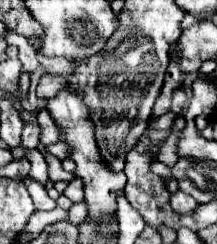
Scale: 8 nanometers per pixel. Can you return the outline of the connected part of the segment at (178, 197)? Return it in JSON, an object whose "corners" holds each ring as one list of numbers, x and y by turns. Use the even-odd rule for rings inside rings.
{"corners":[[178,190,176,194,172,194,170,204,172,204,172,208,174,208,178,214,192,214,192,212,196,210,196,206,198,206,198,202,196,202,192,196,184,194,182,190]]}

